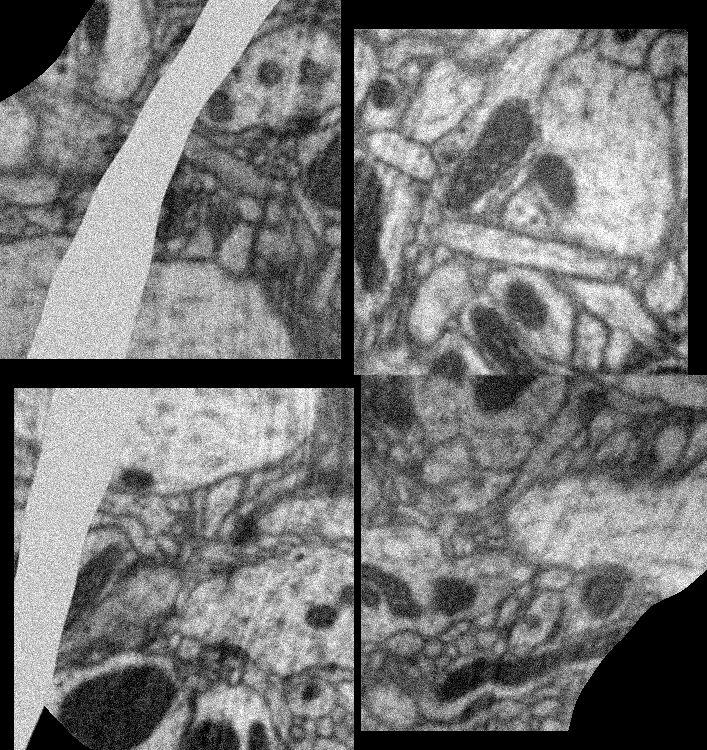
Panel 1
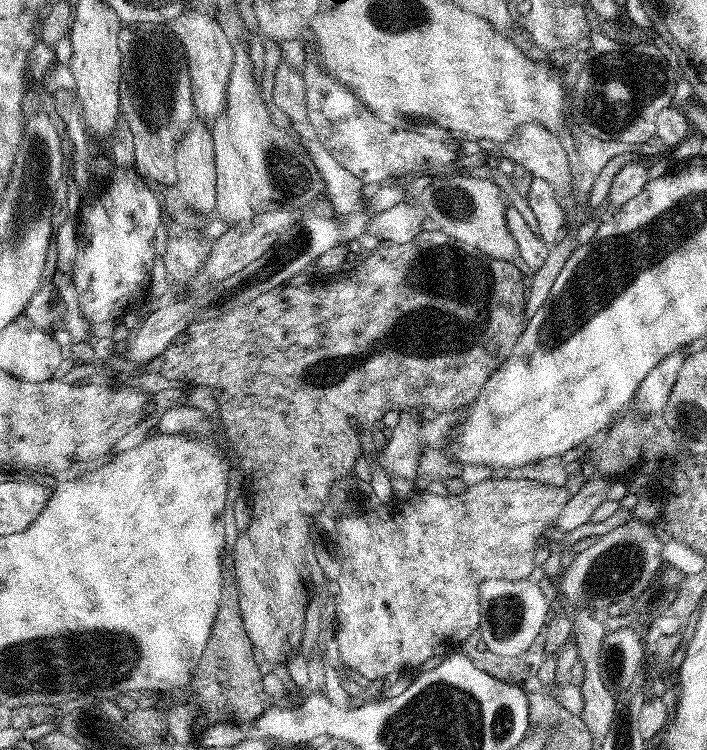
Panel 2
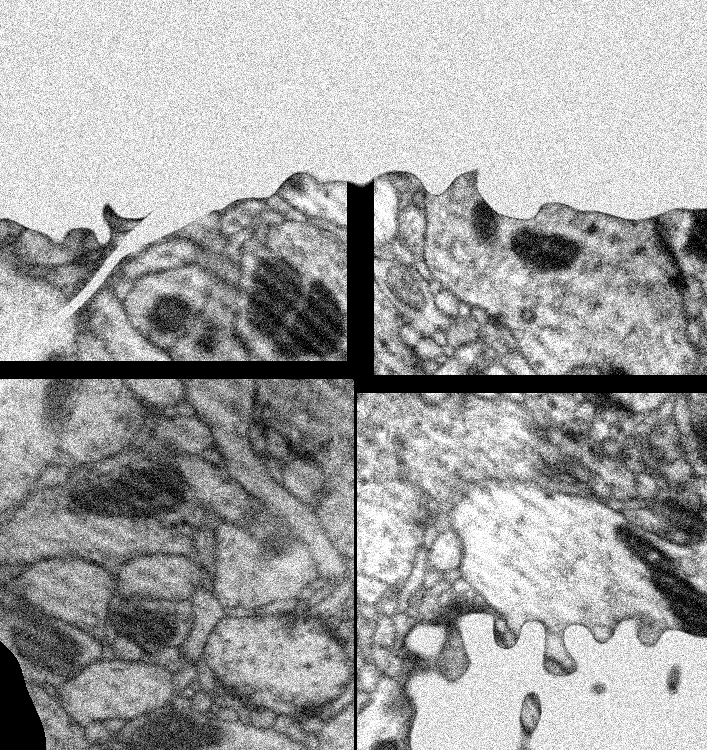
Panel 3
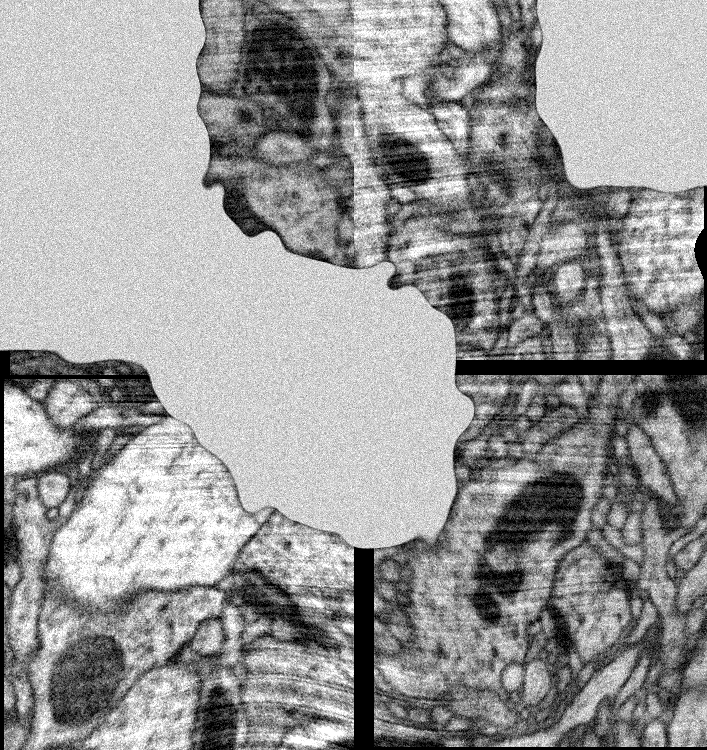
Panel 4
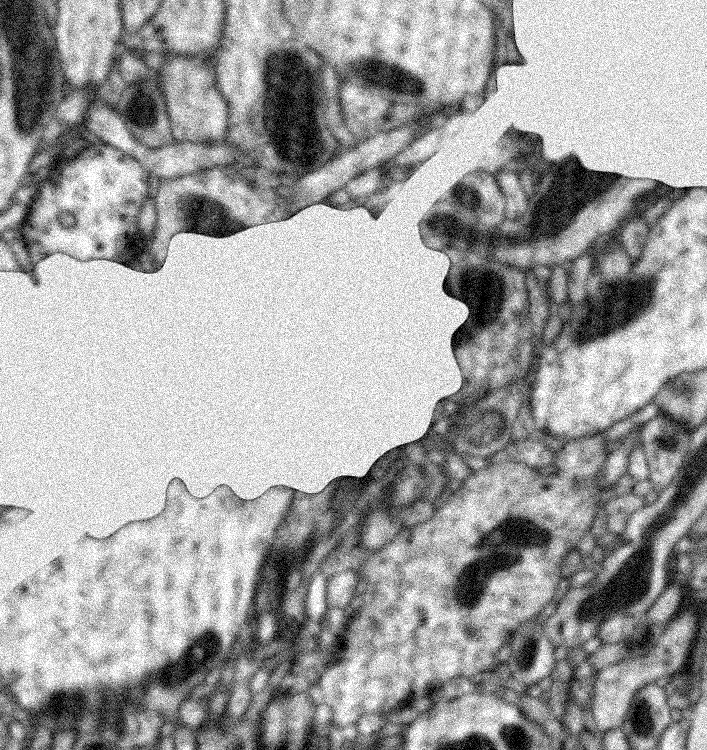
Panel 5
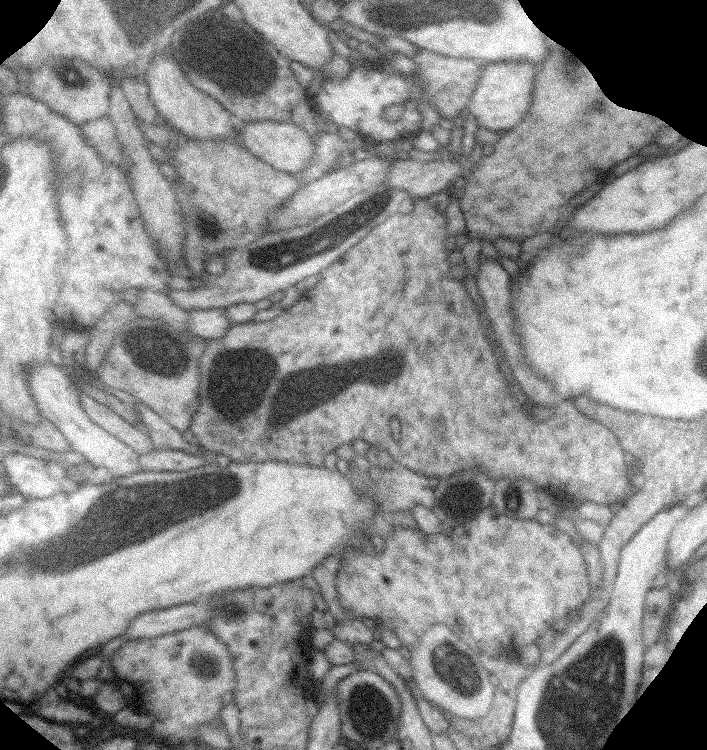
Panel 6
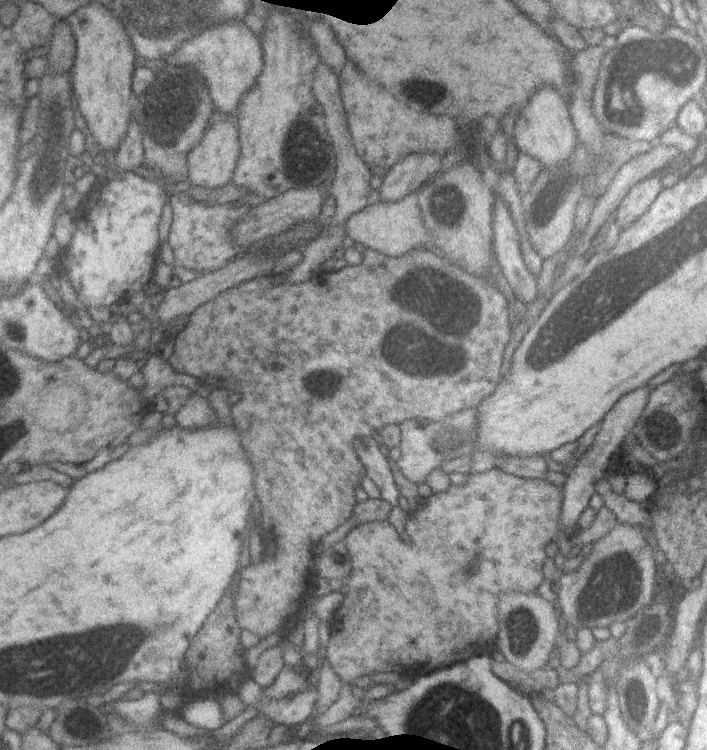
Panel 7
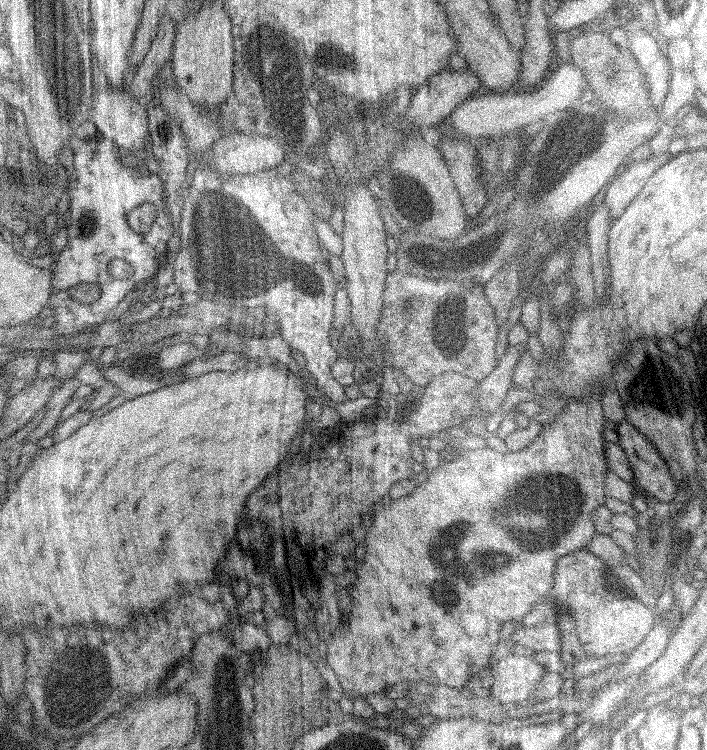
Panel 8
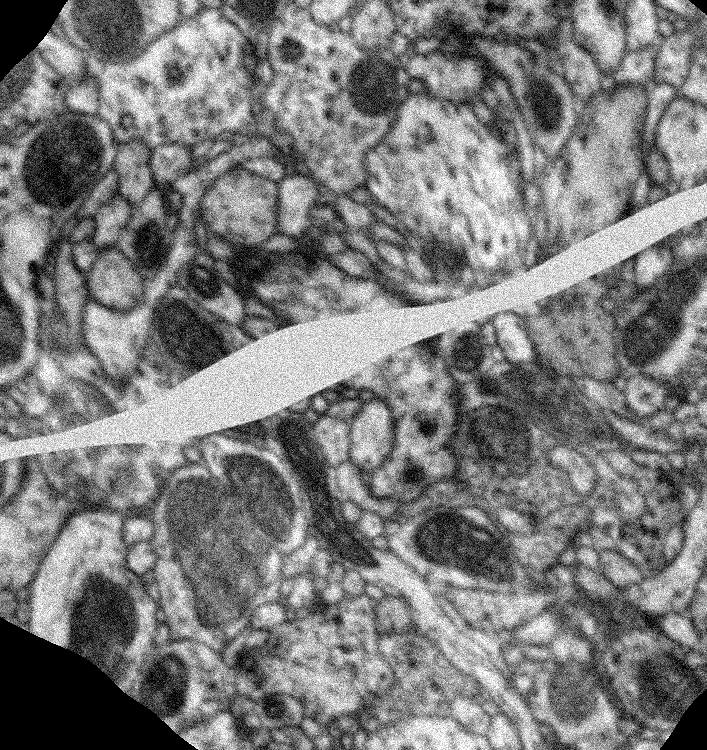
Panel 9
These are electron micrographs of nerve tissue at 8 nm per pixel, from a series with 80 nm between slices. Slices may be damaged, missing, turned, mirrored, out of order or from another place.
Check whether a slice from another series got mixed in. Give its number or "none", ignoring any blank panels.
9

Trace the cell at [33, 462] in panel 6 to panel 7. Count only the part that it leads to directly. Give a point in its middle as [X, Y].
[640, 198]

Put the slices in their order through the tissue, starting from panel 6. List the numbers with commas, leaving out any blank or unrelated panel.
6, 2, 7, 3, 5, 1, 8, 4

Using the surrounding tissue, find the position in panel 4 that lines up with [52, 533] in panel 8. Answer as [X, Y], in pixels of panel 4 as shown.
[99, 550]

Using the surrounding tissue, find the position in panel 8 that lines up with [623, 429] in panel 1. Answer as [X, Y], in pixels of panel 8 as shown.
[542, 287]

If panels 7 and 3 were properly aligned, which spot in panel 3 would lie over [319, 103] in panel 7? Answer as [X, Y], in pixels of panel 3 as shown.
[91, 486]

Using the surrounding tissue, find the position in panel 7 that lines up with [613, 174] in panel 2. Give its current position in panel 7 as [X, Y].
[630, 180]

